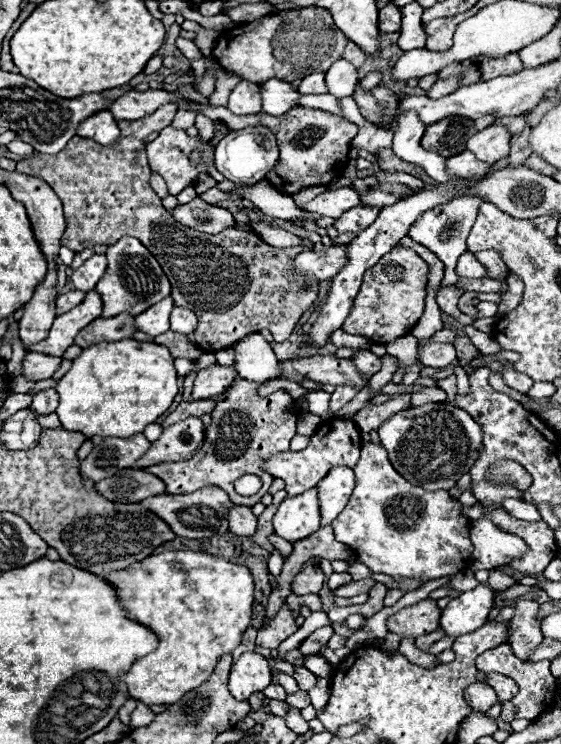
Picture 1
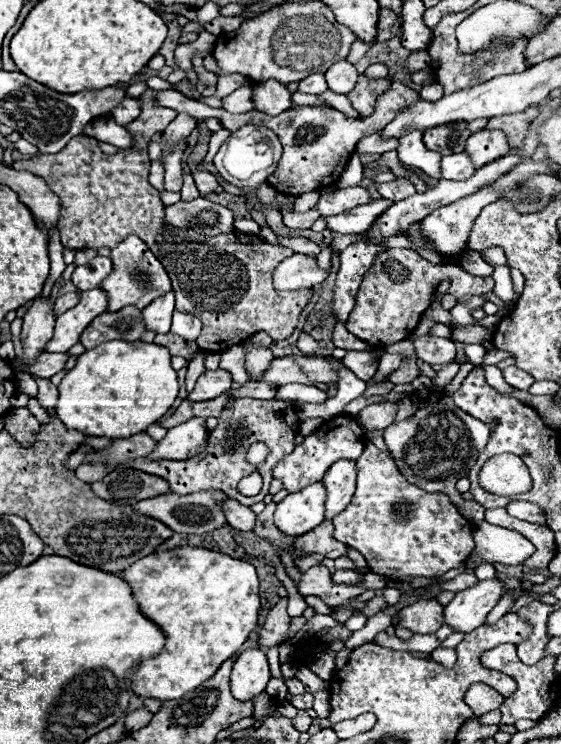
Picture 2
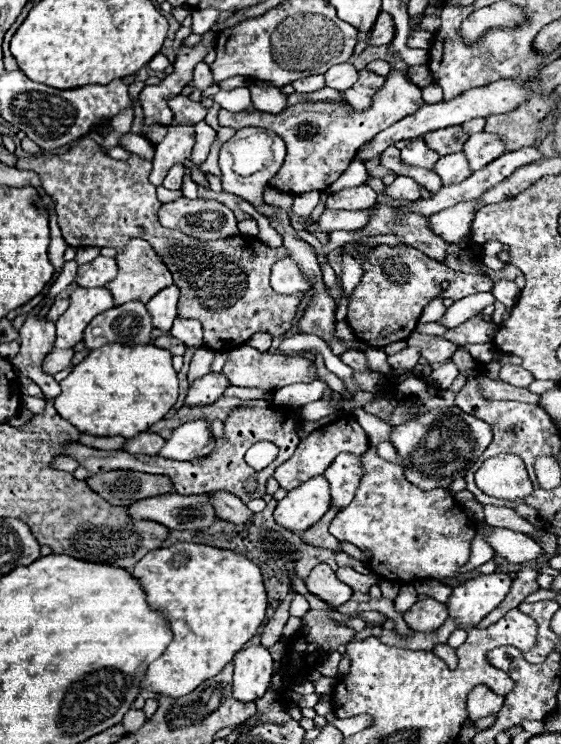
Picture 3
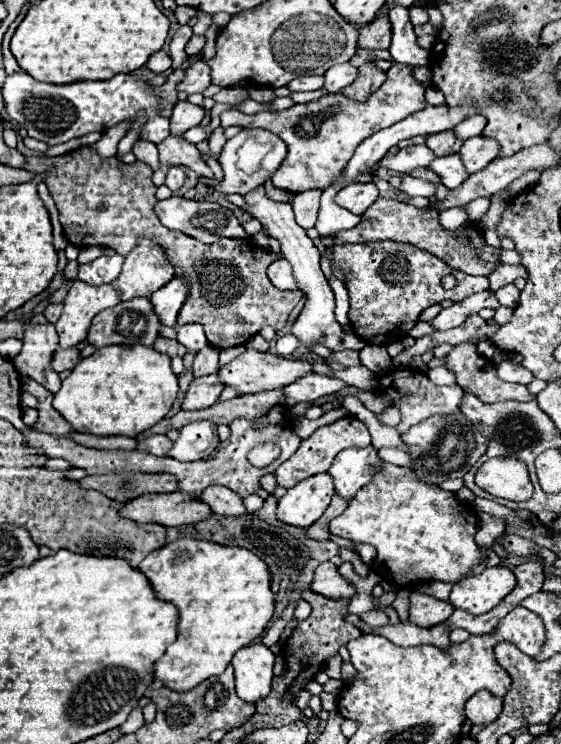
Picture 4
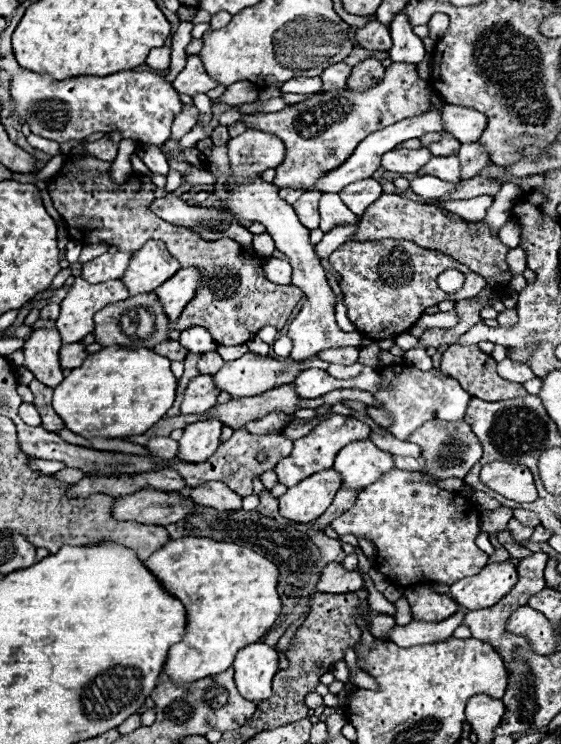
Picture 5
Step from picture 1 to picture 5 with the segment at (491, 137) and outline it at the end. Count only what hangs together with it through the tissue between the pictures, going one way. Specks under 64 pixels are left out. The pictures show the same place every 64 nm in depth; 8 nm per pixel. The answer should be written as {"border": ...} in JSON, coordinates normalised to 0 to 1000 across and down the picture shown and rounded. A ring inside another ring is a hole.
{"border":[[[852,191],[824,194],[824,199],[816,204],[816,212],[820,212],[820,234],[824,234],[827,242],[845,239],[873,218],[873,210],[870,210],[866,199],[856,196]]]}

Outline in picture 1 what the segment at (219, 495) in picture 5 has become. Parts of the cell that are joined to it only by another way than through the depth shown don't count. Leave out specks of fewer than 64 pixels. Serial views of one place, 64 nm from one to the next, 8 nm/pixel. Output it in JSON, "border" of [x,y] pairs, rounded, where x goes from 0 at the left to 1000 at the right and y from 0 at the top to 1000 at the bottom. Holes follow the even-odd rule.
{"border":[[[414,680],[406,688],[410,712],[424,720],[453,720],[456,715],[456,694],[449,691],[446,680]]]}

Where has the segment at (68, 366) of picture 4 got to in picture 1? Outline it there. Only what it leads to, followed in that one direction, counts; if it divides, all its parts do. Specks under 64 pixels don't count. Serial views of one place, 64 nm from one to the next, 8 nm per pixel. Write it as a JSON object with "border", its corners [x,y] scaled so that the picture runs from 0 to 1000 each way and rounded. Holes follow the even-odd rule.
{"border":[[[50,473],[43,487],[39,487],[39,503],[50,511],[86,511],[93,508],[93,503],[103,497],[111,481],[103,478],[86,478],[86,476],[64,476],[64,473]]]}

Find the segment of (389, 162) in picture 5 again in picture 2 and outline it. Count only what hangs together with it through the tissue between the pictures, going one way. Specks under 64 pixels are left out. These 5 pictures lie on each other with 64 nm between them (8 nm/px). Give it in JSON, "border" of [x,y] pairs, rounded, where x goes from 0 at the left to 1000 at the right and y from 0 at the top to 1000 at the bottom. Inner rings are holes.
{"border":[[[731,177],[724,183],[713,185],[713,196],[706,199],[713,218],[734,226],[749,226],[756,228],[763,237],[774,237],[784,242],[784,207],[781,204],[766,204],[756,194],[752,194],[752,177]]]}

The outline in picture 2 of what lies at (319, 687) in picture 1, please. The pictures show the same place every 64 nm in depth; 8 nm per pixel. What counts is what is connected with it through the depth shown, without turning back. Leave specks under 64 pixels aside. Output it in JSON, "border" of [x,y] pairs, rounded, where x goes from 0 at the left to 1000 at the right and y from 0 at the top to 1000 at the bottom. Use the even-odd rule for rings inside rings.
{"border":[[[576,927],[558,931],[560,945],[558,953],[563,956],[565,962],[570,965],[583,965],[588,958],[588,930]]]}

